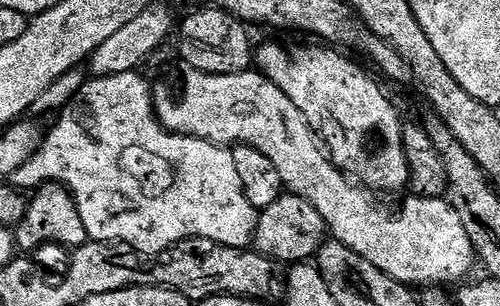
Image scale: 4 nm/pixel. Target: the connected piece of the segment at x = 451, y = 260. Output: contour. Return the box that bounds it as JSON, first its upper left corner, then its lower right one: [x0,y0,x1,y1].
[152,69,477,285]

